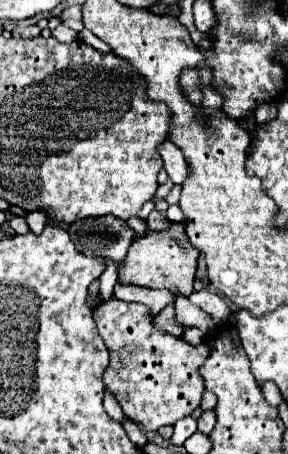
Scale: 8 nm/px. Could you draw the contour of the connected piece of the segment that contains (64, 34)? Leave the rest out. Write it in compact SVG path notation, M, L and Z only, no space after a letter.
M63 23L58 25L51 33L53 37L62 43L71 43L78 39L78 33L65 26Z

